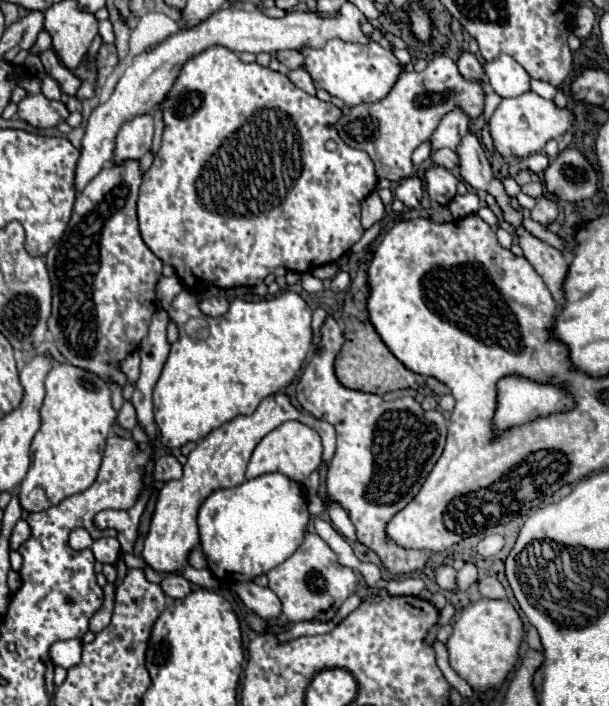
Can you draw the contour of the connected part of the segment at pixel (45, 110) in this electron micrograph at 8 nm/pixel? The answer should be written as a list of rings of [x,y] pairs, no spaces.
[[[21,78],[19,84],[27,90],[27,98],[19,102],[19,118],[35,128],[53,128],[67,120],[69,112],[63,102],[47,100],[41,94],[41,82],[37,78]]]

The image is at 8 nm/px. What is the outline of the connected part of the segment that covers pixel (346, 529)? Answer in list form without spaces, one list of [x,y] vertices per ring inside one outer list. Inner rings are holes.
[[[329,498],[325,500],[325,504],[327,504],[327,512],[329,512],[329,518],[331,518],[335,530],[339,530],[347,540],[355,542],[357,540],[355,538],[355,526],[351,524],[351,520],[349,520],[347,512],[341,508],[341,504],[339,502],[333,502]]]

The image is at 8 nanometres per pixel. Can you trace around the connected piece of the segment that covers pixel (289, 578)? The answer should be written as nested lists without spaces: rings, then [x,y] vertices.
[[[307,534],[297,552],[287,558],[283,564],[267,572],[269,588],[279,596],[283,608],[275,620],[279,626],[291,628],[297,622],[319,620],[329,622],[339,606],[357,590],[357,576],[351,568],[345,568],[337,562],[337,554],[317,536]]]

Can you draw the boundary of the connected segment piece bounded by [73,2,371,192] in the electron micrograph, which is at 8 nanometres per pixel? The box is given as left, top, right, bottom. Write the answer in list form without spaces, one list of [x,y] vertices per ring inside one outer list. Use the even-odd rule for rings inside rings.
[[[345,2],[339,8],[339,16],[335,18],[323,18],[315,12],[303,12],[303,10],[289,10],[287,16],[283,18],[269,18],[261,10],[219,10],[195,28],[181,30],[155,48],[139,54],[133,58],[133,64],[125,70],[121,80],[117,82],[111,98],[105,104],[99,104],[91,116],[89,124],[83,136],[83,148],[81,148],[81,158],[75,166],[75,178],[73,178],[73,188],[75,192],[81,192],[87,182],[99,174],[99,170],[111,162],[113,150],[115,150],[115,136],[119,128],[125,122],[131,122],[135,116],[141,116],[145,112],[151,112],[157,102],[165,98],[165,94],[171,90],[175,84],[183,64],[197,56],[199,52],[211,48],[211,46],[225,46],[237,54],[241,52],[279,52],[279,50],[301,50],[301,48],[323,48],[323,44],[331,38],[341,38],[345,42],[353,44],[367,44],[371,42],[371,36],[367,36],[361,30],[361,22],[365,22],[363,12],[351,4]]]

